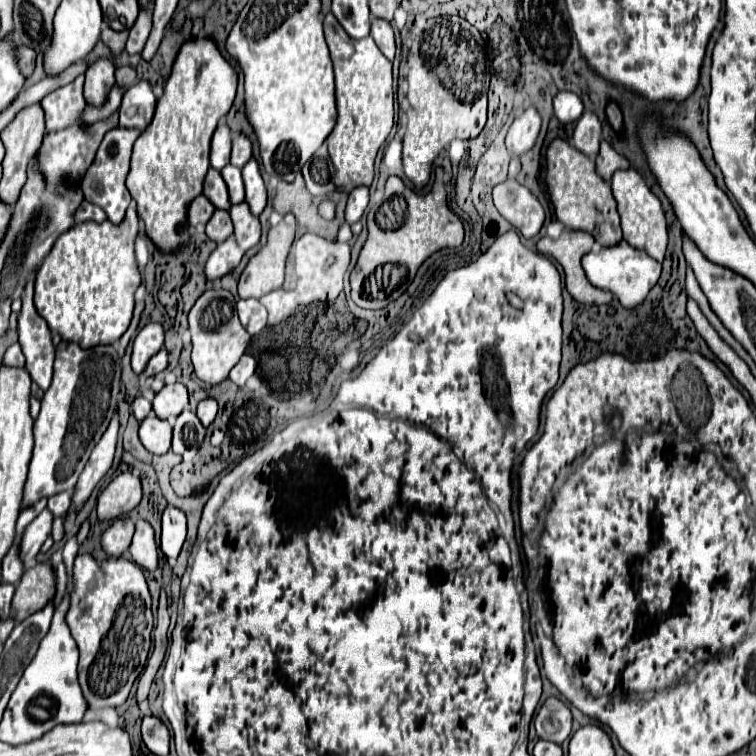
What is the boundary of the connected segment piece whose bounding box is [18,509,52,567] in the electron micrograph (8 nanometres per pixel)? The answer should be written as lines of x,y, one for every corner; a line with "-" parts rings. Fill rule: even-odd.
44,509
44,511
26,527
26,531
24,531
24,535
22,535
22,541
20,541
20,551
18,551
18,553
20,553
20,559
22,559
22,563
24,563
26,567
36,559
36,555
38,555
42,543
46,541
50,529
52,529
52,515
50,515
48,509

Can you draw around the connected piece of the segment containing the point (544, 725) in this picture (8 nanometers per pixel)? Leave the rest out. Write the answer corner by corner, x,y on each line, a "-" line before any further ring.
550,697
536,713
534,727
540,739
562,745
562,741
568,739
572,729
572,713
560,699

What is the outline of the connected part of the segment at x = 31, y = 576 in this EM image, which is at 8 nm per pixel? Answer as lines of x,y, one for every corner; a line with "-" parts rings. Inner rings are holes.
36,563
30,567
20,583
16,585
16,593
12,599
12,619
22,623
34,611
40,611
56,593
56,577
50,563

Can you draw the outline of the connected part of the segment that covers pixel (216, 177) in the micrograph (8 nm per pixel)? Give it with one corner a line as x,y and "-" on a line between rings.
214,169
208,171
206,175
206,181
204,181
204,195
212,201
212,205
216,209
224,209
228,211
230,209
230,199
228,199
228,187
222,179
222,175

